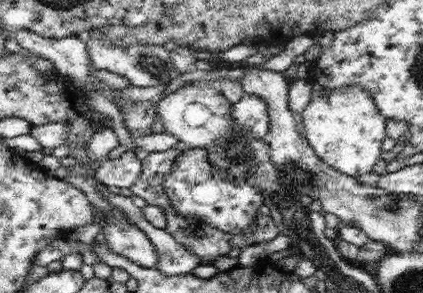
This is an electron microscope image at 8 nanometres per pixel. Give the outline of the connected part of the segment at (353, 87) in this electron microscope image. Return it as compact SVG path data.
M349 83L333 87L307 103L300 117L305 123L309 144L329 166L351 176L373 170L386 136L387 115L381 113L365 86Z

